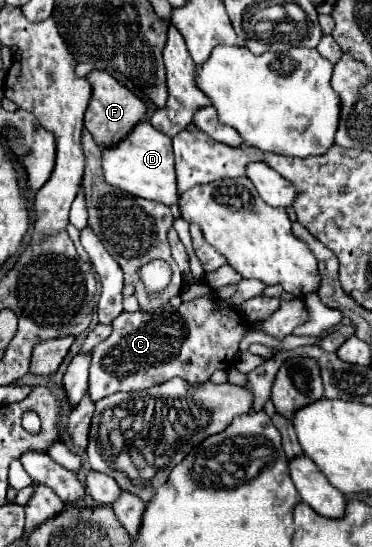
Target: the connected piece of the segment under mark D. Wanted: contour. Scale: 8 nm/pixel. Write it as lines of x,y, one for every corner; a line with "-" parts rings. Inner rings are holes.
147,120
139,122
135,132
131,132
127,140
119,142
113,148
103,148
103,172
105,180
111,186
117,186
133,196
153,200
165,206
179,204
181,194
177,192
177,174
171,138
153,128

